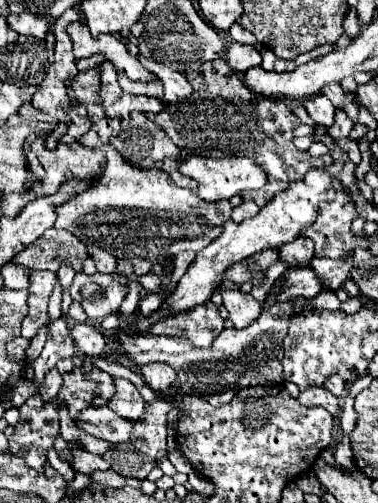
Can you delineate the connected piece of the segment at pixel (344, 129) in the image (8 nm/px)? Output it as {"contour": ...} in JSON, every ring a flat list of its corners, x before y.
{"contour":[[337,108,337,110,335,110,335,124,331,126,329,136,333,136,333,138,339,138,339,136,349,136,351,128,353,128,353,120,345,114,345,110]]}

